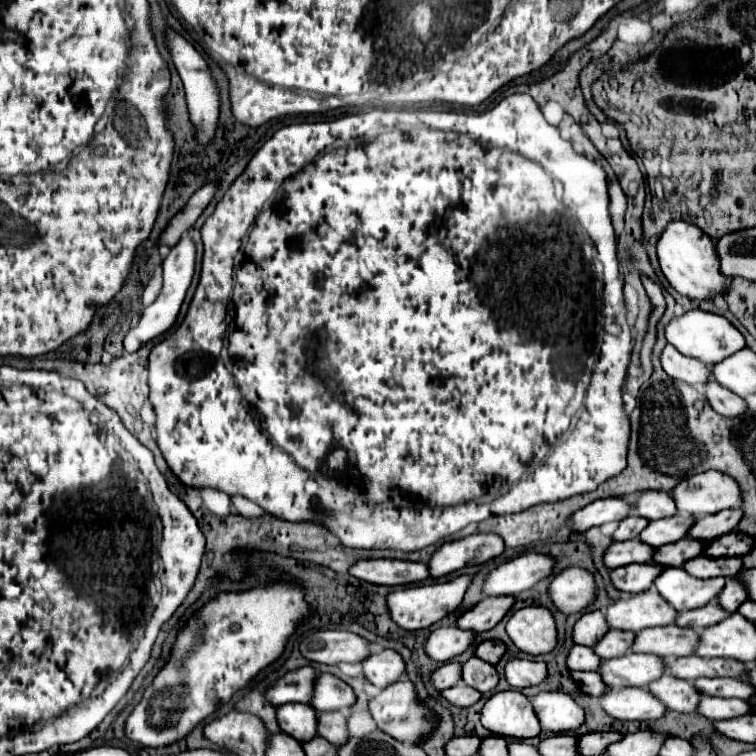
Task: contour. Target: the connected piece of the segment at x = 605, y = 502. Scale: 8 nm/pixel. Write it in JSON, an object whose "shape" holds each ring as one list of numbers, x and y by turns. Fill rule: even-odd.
{"shape":[[625,497,597,499,571,517,569,529,583,533,591,527,603,525,603,523,609,523,609,521,621,521,629,515,631,515,631,503]]}

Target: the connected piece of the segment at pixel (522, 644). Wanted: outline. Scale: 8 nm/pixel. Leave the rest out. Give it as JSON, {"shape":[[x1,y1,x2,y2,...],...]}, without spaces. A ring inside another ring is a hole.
{"shape":[[525,607,513,613,507,623,511,641,529,655,551,653,557,645,555,615,547,607]]}

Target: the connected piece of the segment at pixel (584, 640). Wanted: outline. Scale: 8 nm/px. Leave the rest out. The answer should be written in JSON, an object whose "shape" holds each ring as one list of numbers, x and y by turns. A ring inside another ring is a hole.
{"shape":[[591,611,585,613,573,629,573,641,579,645,589,645,593,647,605,633,609,631,605,615,601,611]]}

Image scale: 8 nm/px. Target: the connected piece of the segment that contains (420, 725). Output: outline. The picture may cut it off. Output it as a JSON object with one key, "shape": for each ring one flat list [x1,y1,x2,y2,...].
{"shape":[[401,679,397,683,389,685,387,689,383,689,377,697,373,697,369,701,369,711,381,731,385,731,387,735,391,735,399,741,407,741,407,743,415,743,415,745,421,745,423,739,429,737,433,733,433,729,437,727,437,717,433,721,431,709,419,701,415,685,409,679]]}

